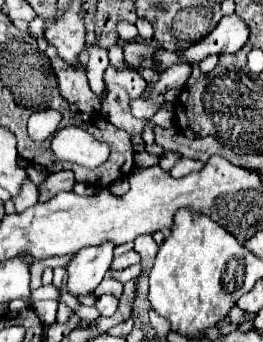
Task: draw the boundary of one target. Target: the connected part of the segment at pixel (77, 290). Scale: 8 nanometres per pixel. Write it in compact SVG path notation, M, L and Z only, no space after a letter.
M113 243L81 249L67 267L67 291L73 297L91 295L103 281L113 259Z

